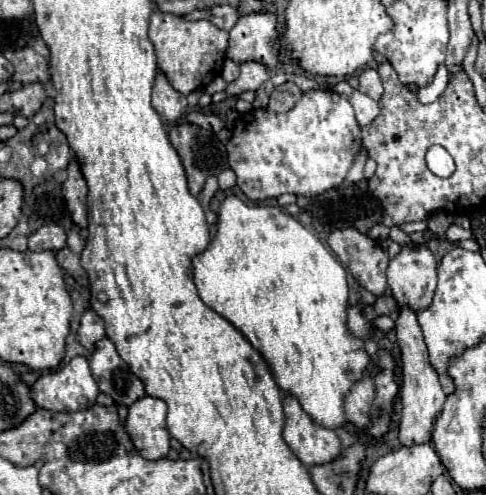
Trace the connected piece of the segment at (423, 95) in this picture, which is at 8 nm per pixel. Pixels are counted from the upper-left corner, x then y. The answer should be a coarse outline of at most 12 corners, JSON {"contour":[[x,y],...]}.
{"contour":[[439,68],[433,82],[417,92],[421,104],[435,102],[447,88],[449,74]]}

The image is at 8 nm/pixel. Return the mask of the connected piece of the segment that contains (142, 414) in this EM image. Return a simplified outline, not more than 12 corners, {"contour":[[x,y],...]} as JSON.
{"contour":[[167,404],[129,408],[125,430],[145,460],[169,454]]}

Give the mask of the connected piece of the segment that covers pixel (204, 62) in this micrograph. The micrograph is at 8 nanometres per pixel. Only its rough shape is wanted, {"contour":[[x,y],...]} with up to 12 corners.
{"contour":[[155,10],[159,70],[187,96],[221,74],[229,34]]}

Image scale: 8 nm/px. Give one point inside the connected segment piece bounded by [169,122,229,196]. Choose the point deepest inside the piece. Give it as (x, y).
(203, 155)

